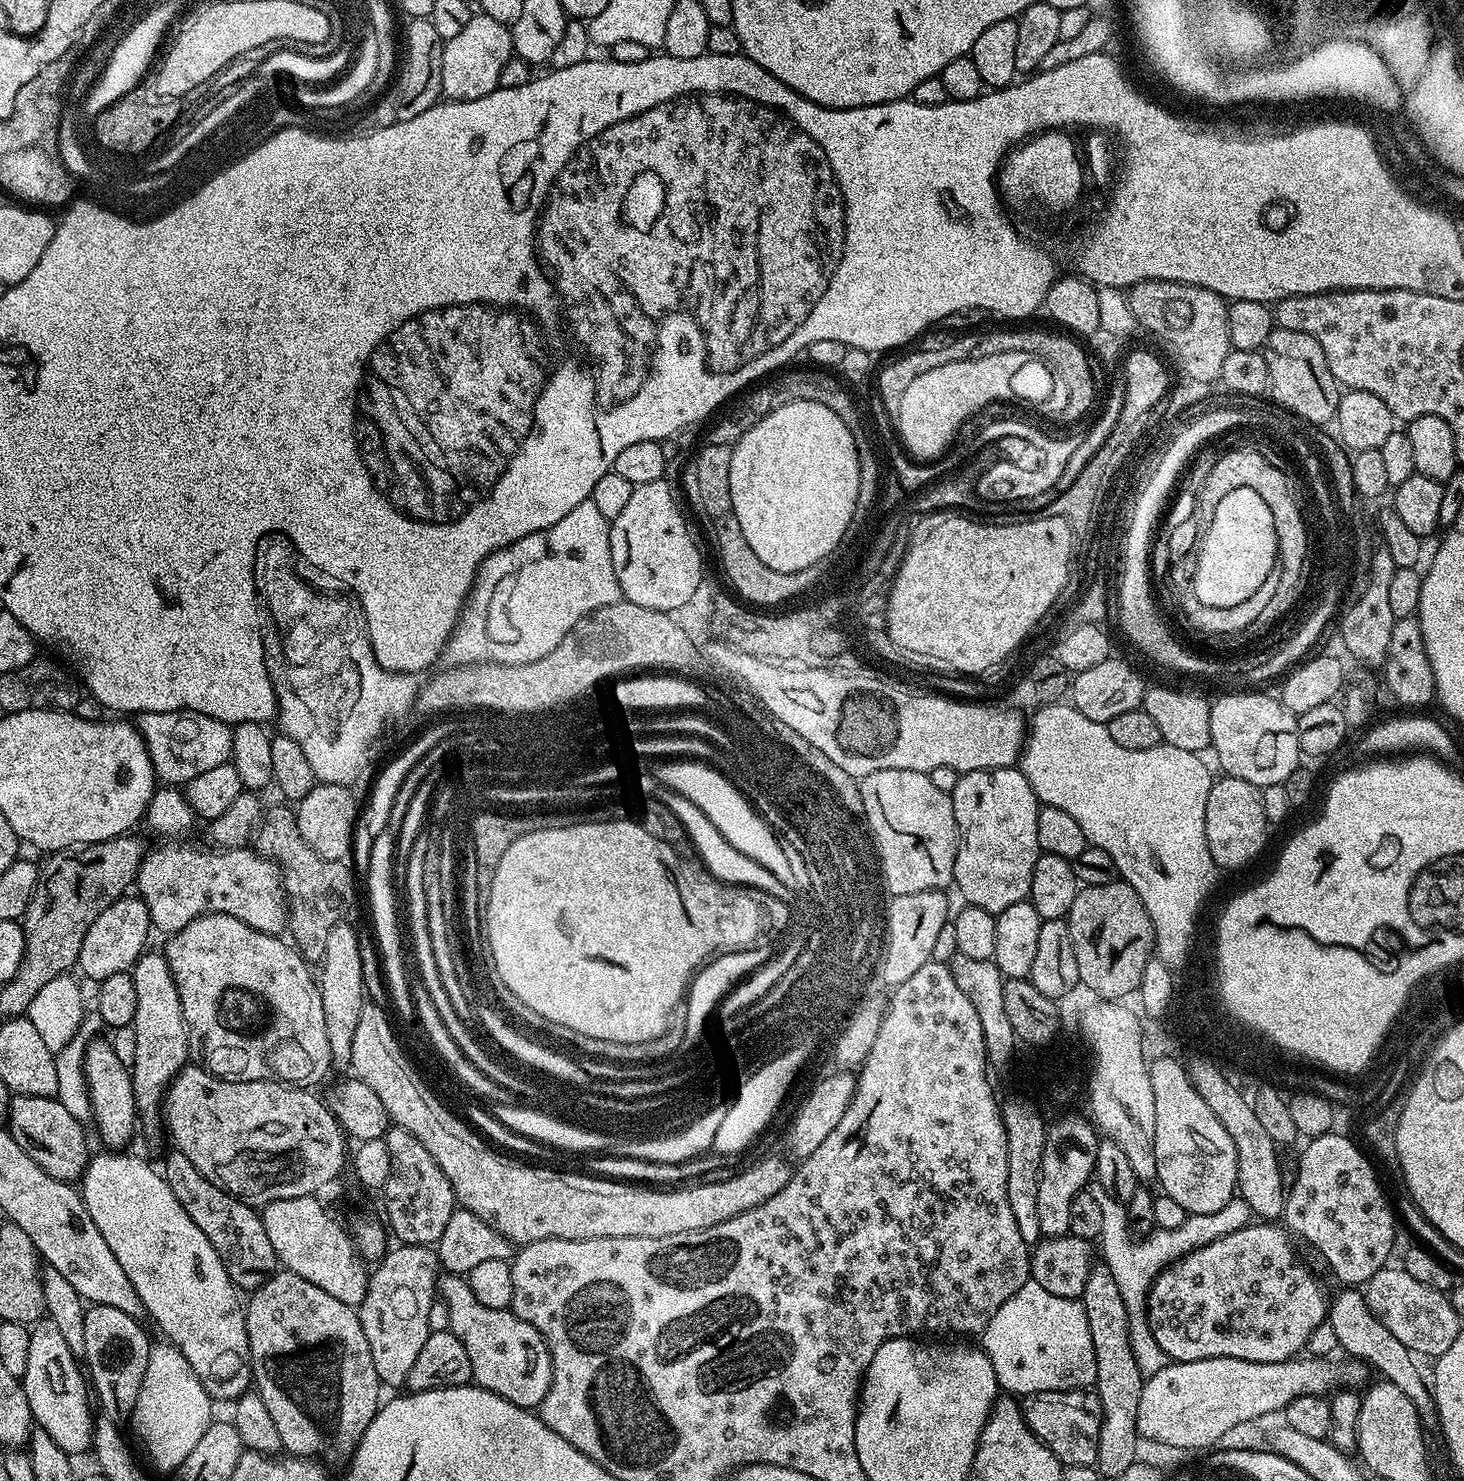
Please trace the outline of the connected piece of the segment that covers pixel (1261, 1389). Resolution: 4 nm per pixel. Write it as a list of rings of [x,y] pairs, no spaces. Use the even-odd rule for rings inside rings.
[[[1304,1354],[1282,1362],[1206,1358],[1198,1362],[1165,1363],[1162,1370],[1144,1381],[1142,1402],[1138,1402],[1137,1433],[1171,1446],[1211,1449],[1230,1427],[1258,1415],[1283,1412],[1294,1398],[1332,1394],[1341,1386],[1360,1386],[1356,1384],[1363,1385],[1369,1379],[1370,1369],[1363,1361],[1340,1359],[1344,1360],[1331,1364],[1331,1359]]]

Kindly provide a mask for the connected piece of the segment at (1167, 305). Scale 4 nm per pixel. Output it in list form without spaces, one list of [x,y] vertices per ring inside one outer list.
[[[1143,280],[1127,289],[1127,299],[1141,329],[1153,332],[1163,343],[1164,350],[1177,352],[1186,375],[1207,378],[1222,370],[1226,354],[1232,351],[1229,301],[1214,290],[1190,286],[1169,280]]]

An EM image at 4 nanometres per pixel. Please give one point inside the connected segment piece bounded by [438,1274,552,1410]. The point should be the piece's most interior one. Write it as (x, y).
(508, 1357)

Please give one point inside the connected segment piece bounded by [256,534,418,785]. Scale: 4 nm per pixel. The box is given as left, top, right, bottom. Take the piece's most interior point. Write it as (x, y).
(333, 697)

